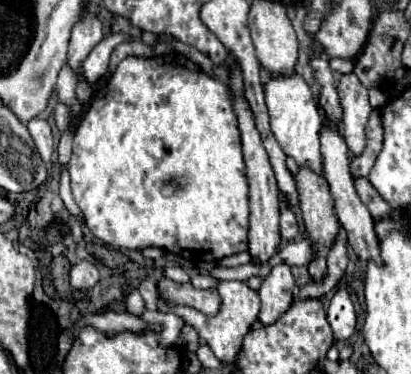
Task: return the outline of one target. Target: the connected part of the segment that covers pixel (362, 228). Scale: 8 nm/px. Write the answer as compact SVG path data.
M325 123L323 131L321 131L321 153L323 153L323 167L325 167L325 179L331 187L331 195L335 199L335 215L339 219L339 223L345 227L347 231L347 239L349 245L353 247L353 251L357 253L357 257L361 261L375 261L377 265L383 265L381 261L381 253L379 253L379 239L377 233L373 229L373 217L367 211L367 207L363 205L363 201L359 199L355 187L353 187L353 177L349 173L349 157L347 157L347 145L345 139L339 131L331 131Z

